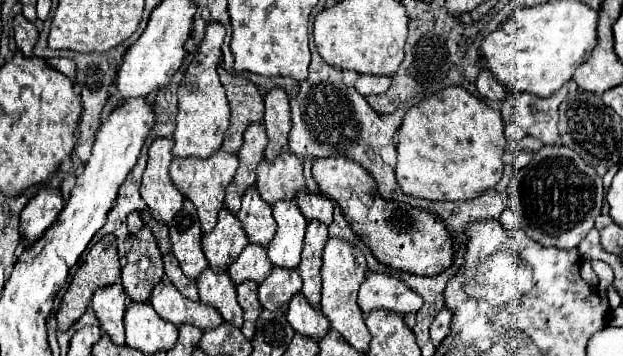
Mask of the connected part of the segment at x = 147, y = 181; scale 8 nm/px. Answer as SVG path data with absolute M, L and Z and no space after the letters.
M157 138L149 148L149 160L141 182L141 196L147 202L153 218L161 224L167 224L183 208L185 196L175 188L169 178L169 164L173 140Z

